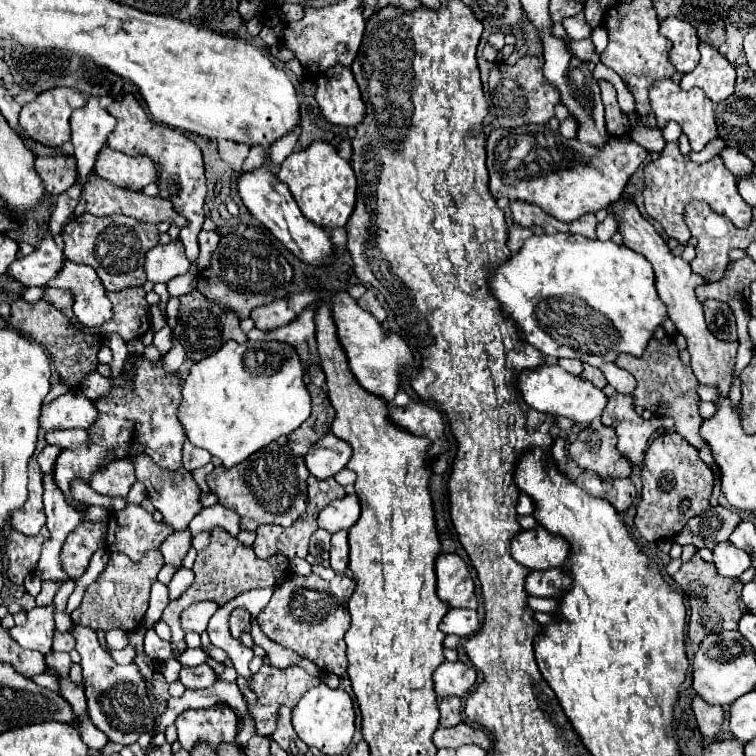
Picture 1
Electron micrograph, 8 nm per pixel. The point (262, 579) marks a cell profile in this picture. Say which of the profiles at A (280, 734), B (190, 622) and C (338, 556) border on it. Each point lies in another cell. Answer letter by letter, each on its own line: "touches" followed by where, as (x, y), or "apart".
A: apart
B: touches (190, 605)
C: apart

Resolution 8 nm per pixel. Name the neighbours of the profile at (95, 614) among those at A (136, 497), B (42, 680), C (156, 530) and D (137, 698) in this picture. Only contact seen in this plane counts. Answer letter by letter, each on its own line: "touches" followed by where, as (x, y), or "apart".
A: apart
B: apart
C: touches (130, 557)
D: touches (85, 626)

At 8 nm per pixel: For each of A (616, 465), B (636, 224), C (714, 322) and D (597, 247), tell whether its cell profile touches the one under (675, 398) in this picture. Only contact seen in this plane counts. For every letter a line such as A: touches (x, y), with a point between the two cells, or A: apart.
A: apart
B: touches (694, 374)
C: apart
D: touches (633, 354)

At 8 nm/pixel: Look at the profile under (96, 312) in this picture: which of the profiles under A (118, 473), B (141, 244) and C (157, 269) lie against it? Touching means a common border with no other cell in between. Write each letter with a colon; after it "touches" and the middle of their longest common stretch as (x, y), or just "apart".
A: apart
B: touches (93, 269)
C: apart

